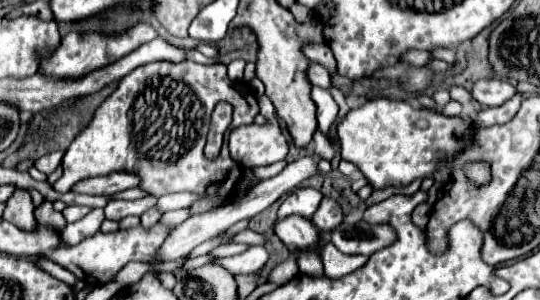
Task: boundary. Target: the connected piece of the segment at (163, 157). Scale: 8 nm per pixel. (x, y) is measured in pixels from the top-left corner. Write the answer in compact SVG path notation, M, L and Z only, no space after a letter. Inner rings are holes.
M154 61L140 65L120 81L118 89L96 109L92 123L72 141L62 159L64 175L54 183L54 189L66 193L82 177L126 171L138 175L140 189L152 197L176 191L200 195L200 199L190 205L192 217L220 209L232 193L230 171L234 169L234 191L242 177L238 163L230 157L229 134L234 127L250 125L256 115L258 101L250 87L246 83L230 81L224 63L200 65L194 61ZM218 101L232 103L234 121L225 133L218 161L208 161L202 149L210 127L210 113Z

